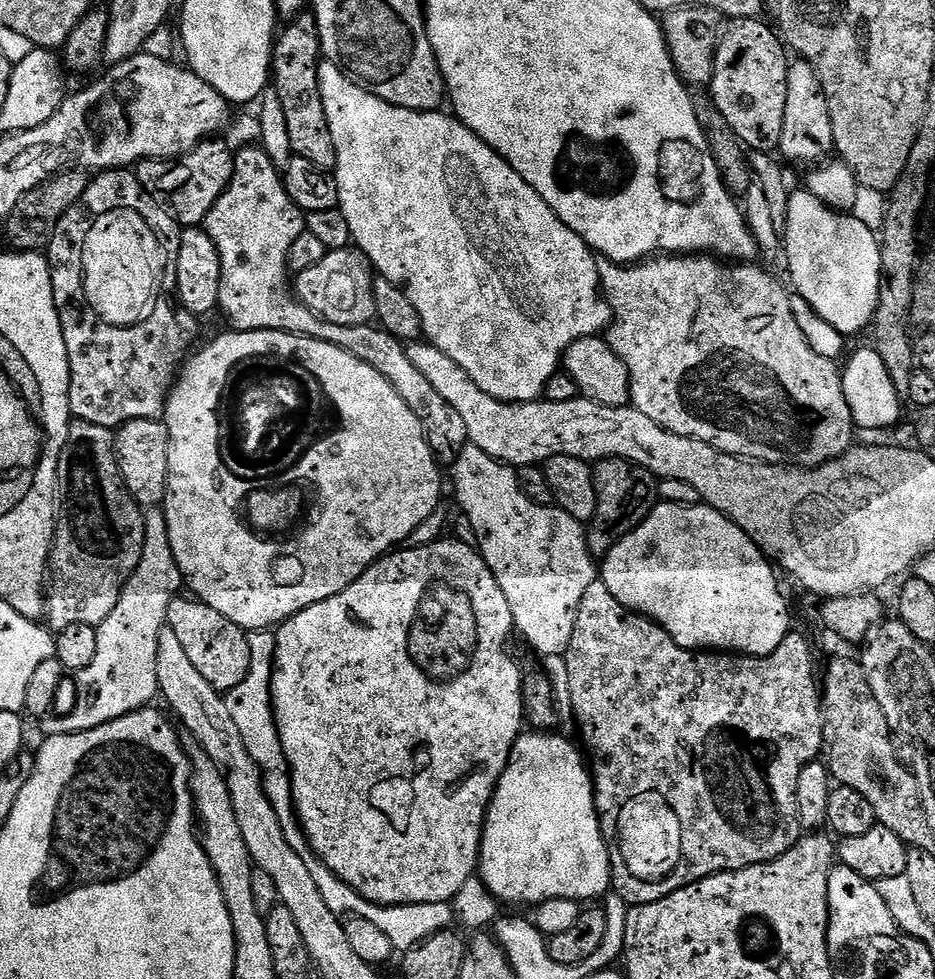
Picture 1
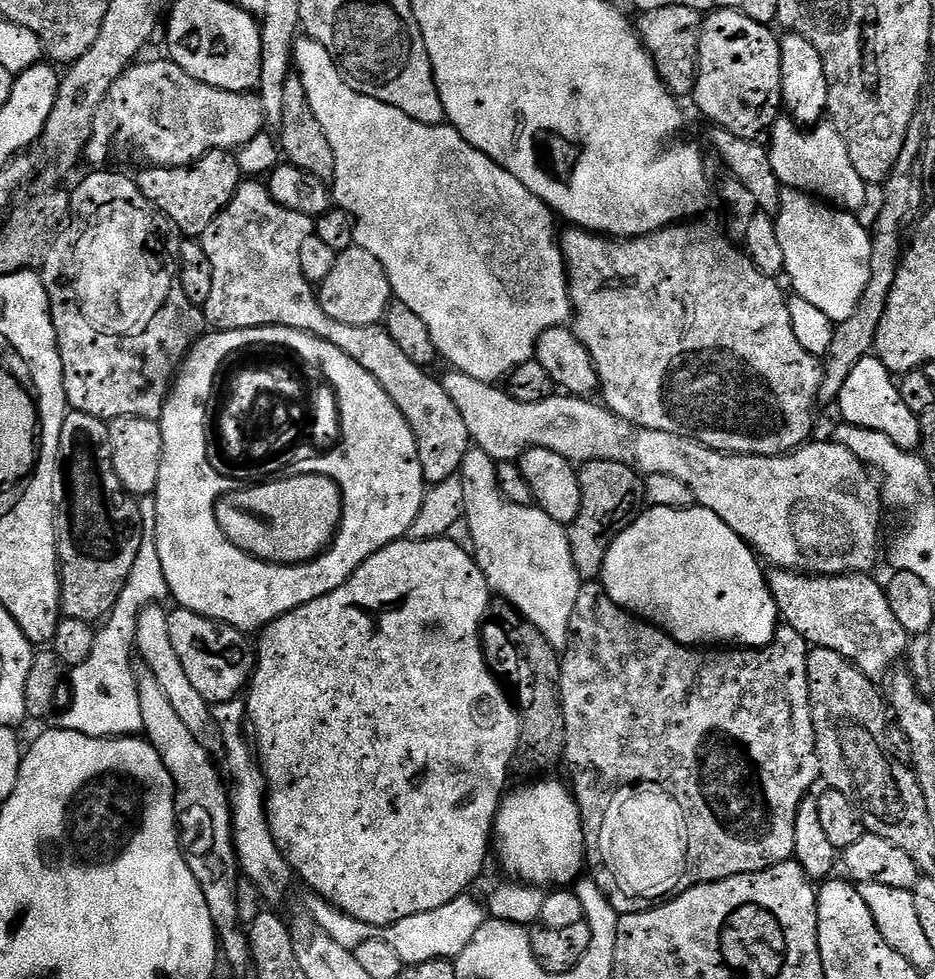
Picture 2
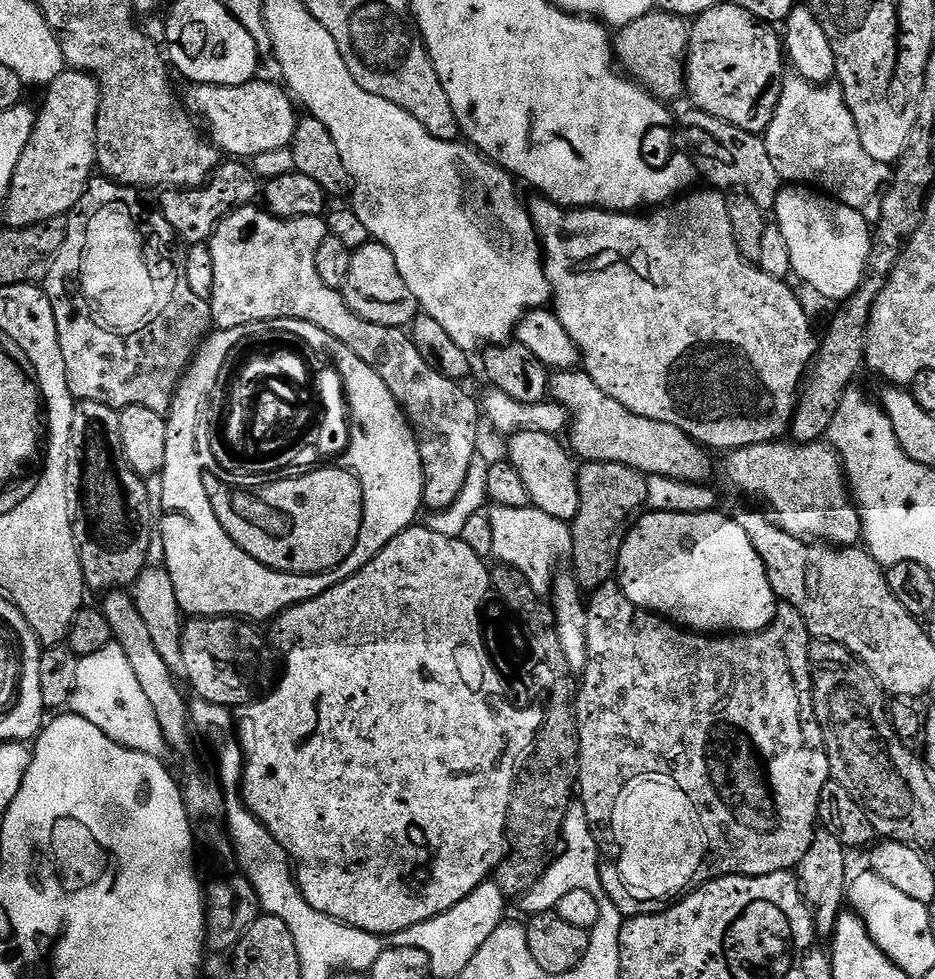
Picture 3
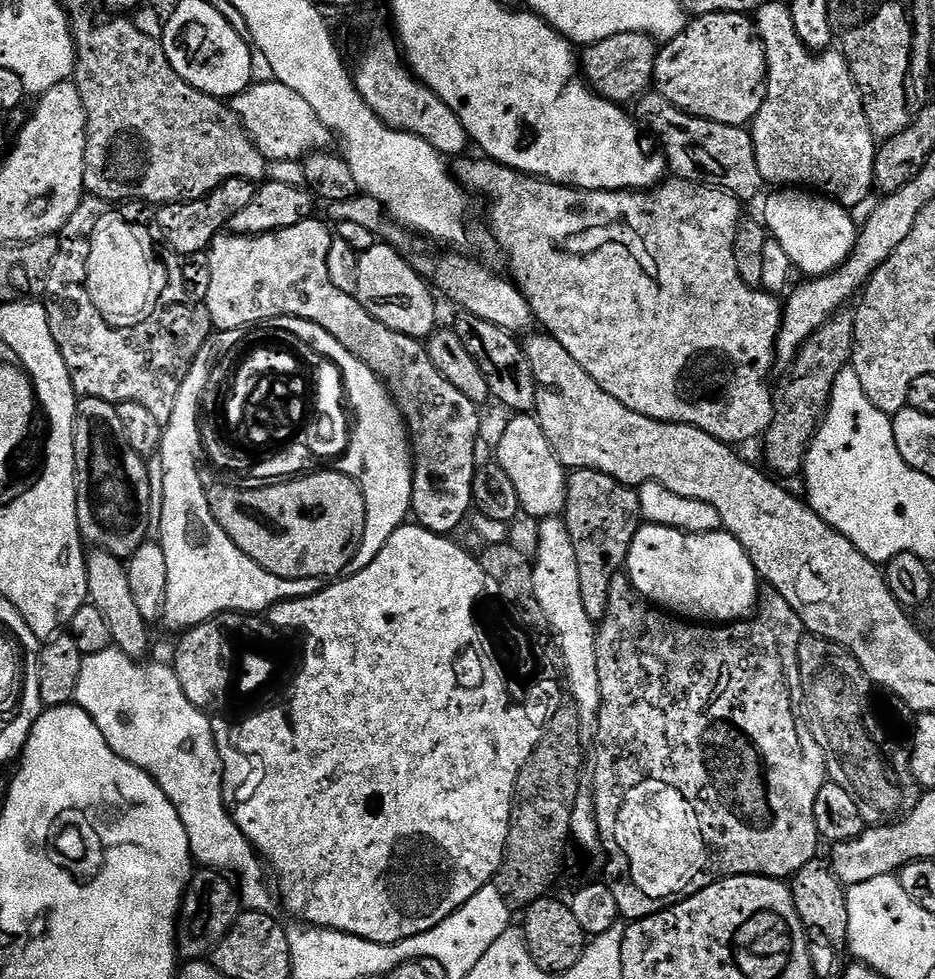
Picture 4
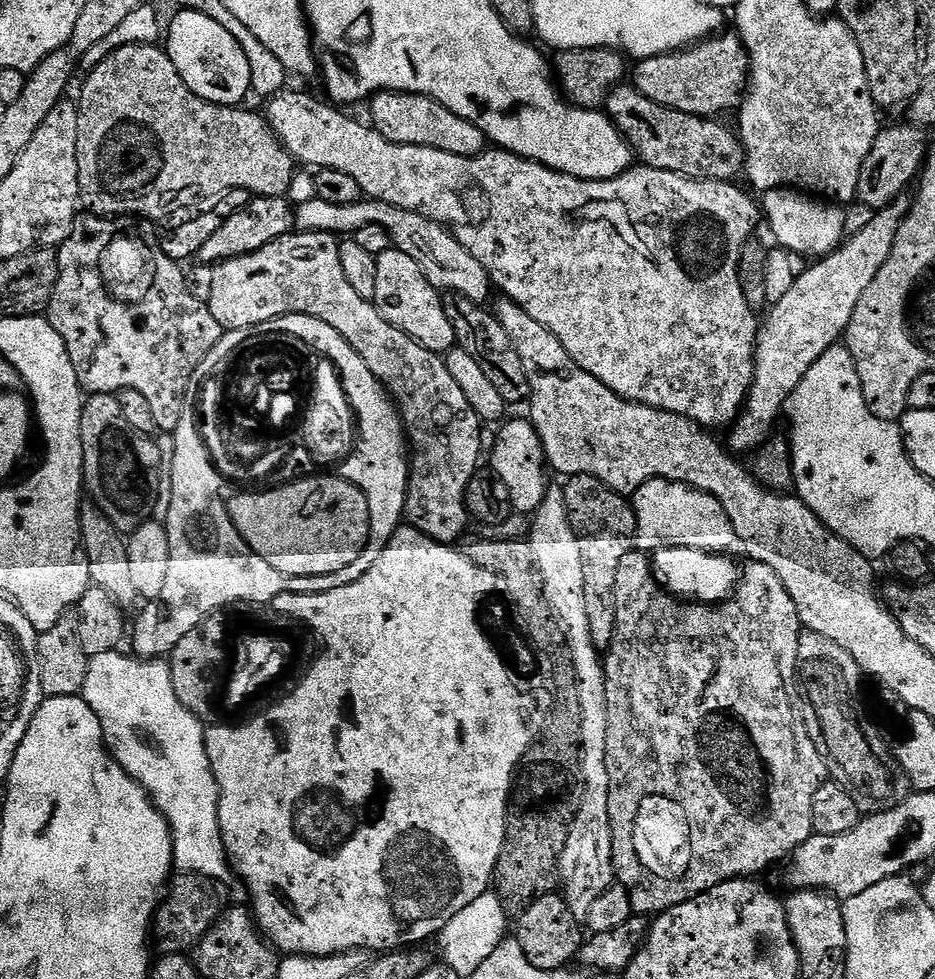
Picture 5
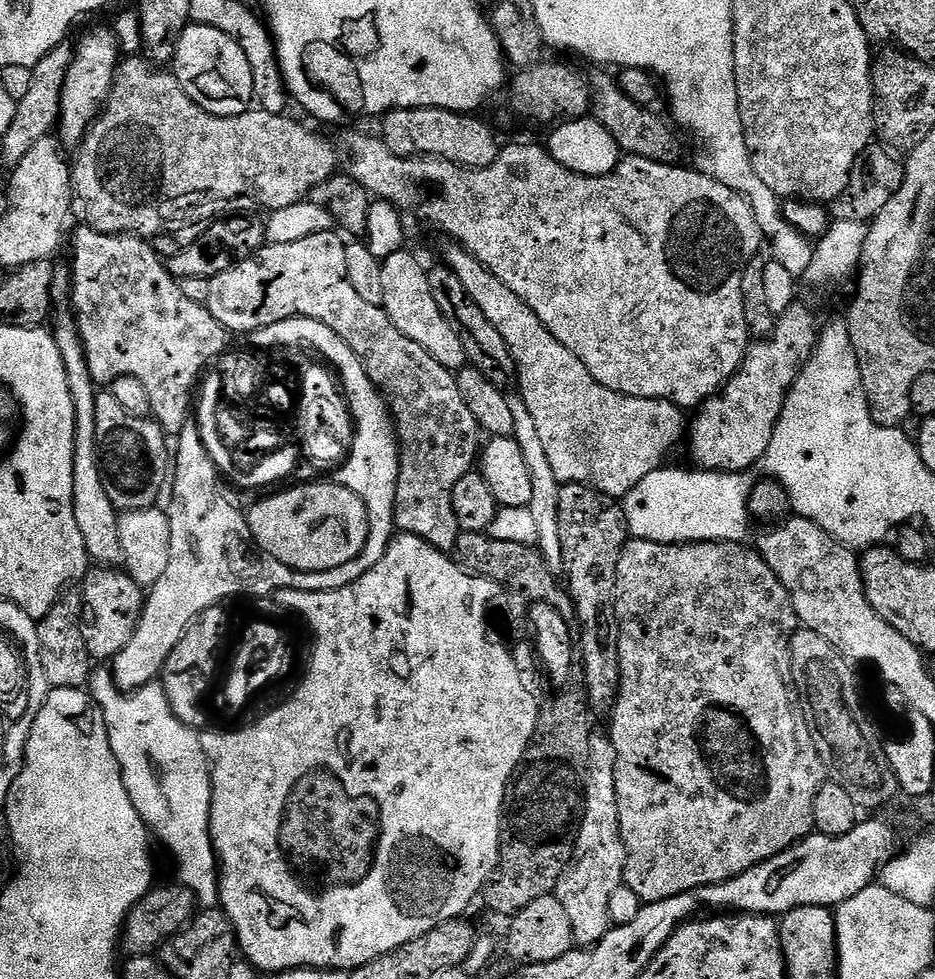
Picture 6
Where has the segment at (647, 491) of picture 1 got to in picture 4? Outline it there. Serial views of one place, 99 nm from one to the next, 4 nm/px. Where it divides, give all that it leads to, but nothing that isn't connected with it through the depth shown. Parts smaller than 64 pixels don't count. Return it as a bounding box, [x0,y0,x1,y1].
[562,468,641,622]

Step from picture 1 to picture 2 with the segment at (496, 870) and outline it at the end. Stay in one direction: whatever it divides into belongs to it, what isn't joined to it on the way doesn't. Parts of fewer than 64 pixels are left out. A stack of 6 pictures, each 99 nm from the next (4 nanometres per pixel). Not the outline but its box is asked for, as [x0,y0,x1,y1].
[494,780,586,886]

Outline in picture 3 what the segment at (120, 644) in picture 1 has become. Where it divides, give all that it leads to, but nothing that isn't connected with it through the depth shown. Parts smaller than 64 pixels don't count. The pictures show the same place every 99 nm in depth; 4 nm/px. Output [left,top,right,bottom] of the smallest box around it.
[70,642,165,756]

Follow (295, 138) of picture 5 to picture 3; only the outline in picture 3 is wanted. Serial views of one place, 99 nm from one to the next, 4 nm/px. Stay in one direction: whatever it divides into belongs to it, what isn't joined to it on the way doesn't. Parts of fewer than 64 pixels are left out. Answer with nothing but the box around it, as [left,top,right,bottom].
[182,78,818,450]

